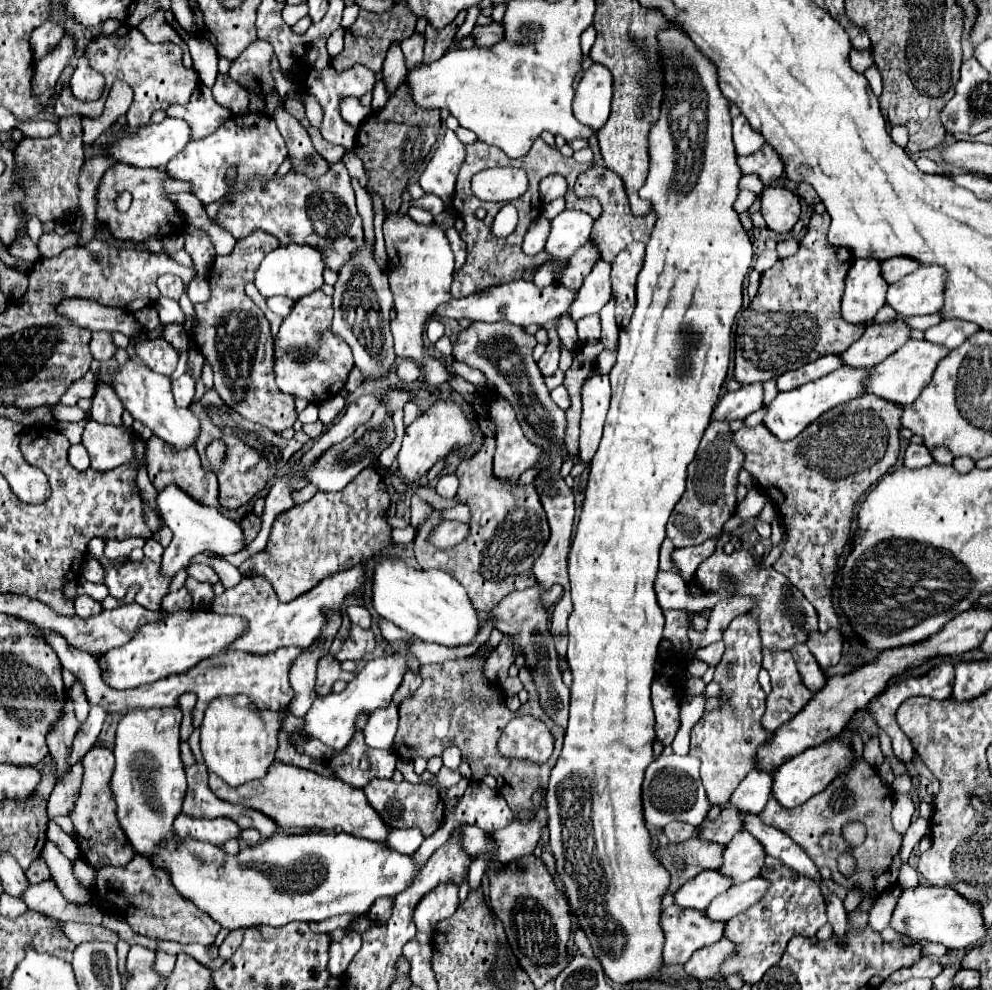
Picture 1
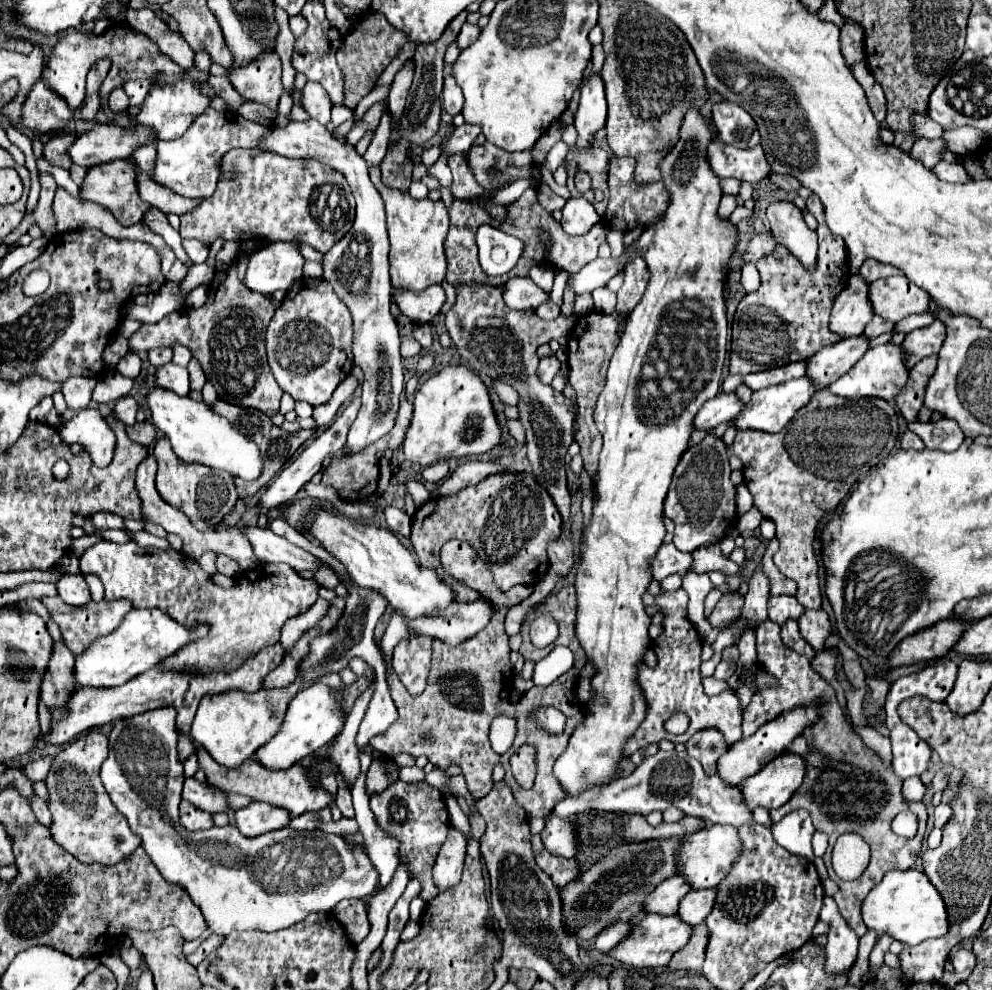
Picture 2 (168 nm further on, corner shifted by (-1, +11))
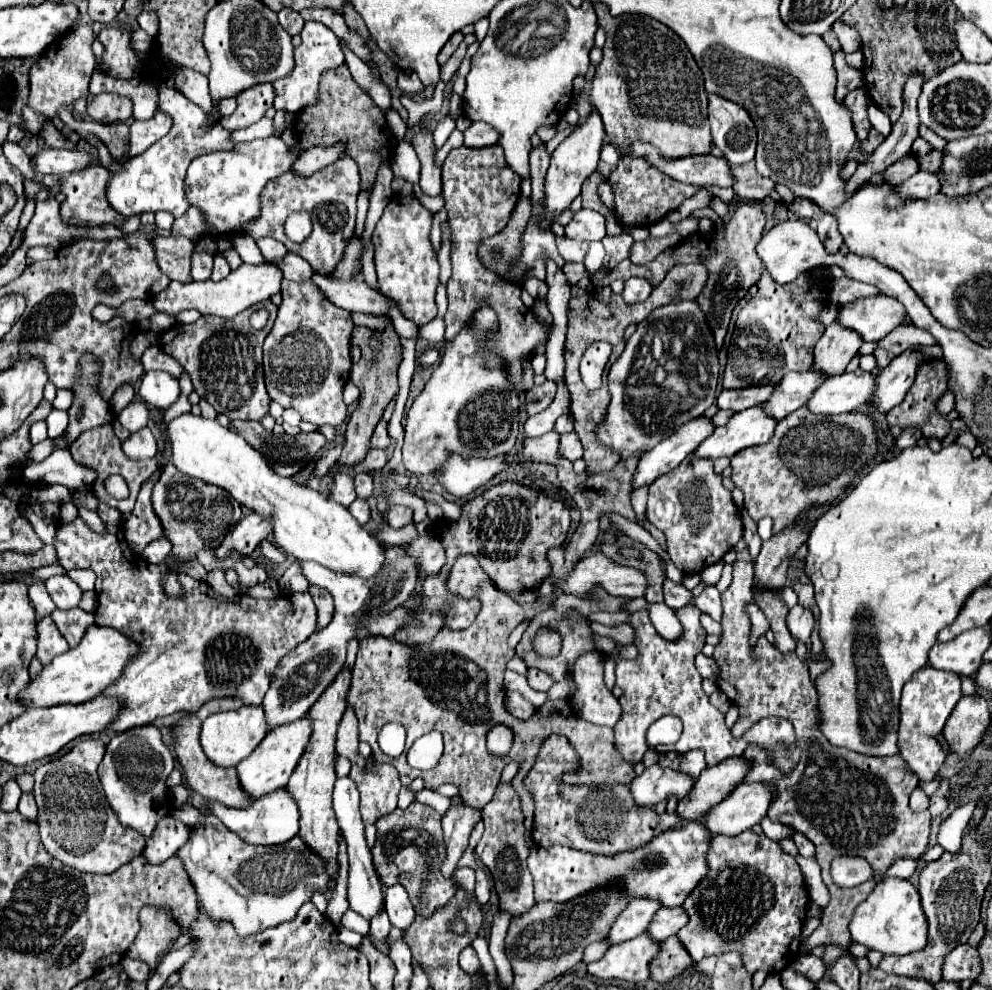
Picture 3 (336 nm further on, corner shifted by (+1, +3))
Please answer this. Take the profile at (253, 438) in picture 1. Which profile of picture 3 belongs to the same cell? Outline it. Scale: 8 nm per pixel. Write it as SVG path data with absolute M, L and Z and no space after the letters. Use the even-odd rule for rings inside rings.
M236 420L232 424L232 430L236 430L250 446L260 450L260 454L266 458L266 462L280 474L280 476L296 476L300 470L308 466L308 462L316 460L320 450L326 446L326 438L320 432L310 432L310 434L298 434L298 436L274 436L272 432L266 432L260 422L240 422Z

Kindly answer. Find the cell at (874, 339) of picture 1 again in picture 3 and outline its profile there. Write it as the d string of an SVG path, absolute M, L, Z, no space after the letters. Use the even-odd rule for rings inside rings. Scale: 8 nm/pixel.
M790 372L778 382L770 400L762 404L762 410L766 416L782 420L790 412L804 406L806 398L810 398L810 392L814 392L818 384L822 384L822 380L818 380L818 372Z

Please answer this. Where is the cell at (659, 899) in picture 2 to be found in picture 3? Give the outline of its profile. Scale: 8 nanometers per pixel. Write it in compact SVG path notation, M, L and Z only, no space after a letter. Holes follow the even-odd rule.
M630 900L630 904L620 912L616 922L612 924L606 940L614 946L640 936L648 928L658 908L660 904L654 904L654 900Z

